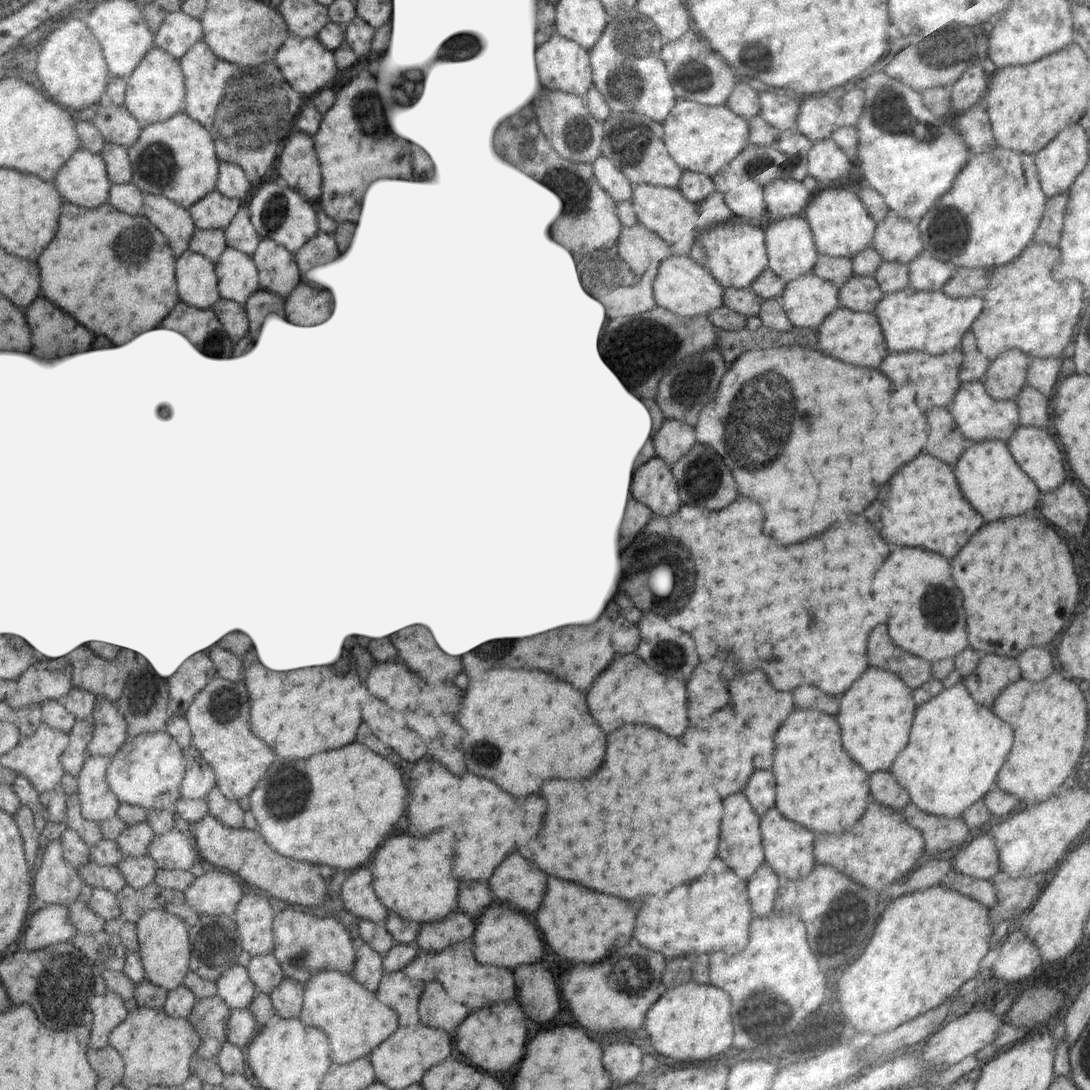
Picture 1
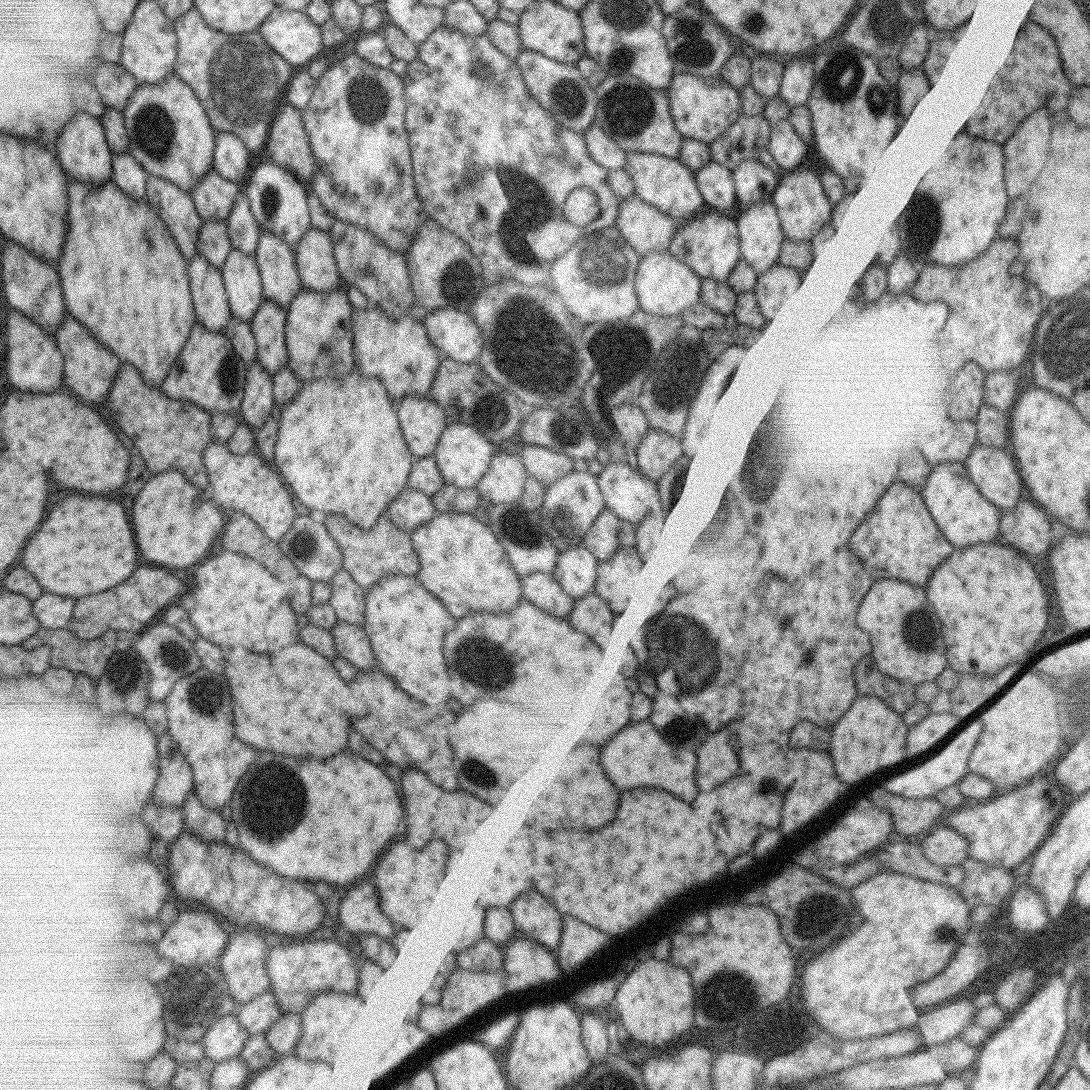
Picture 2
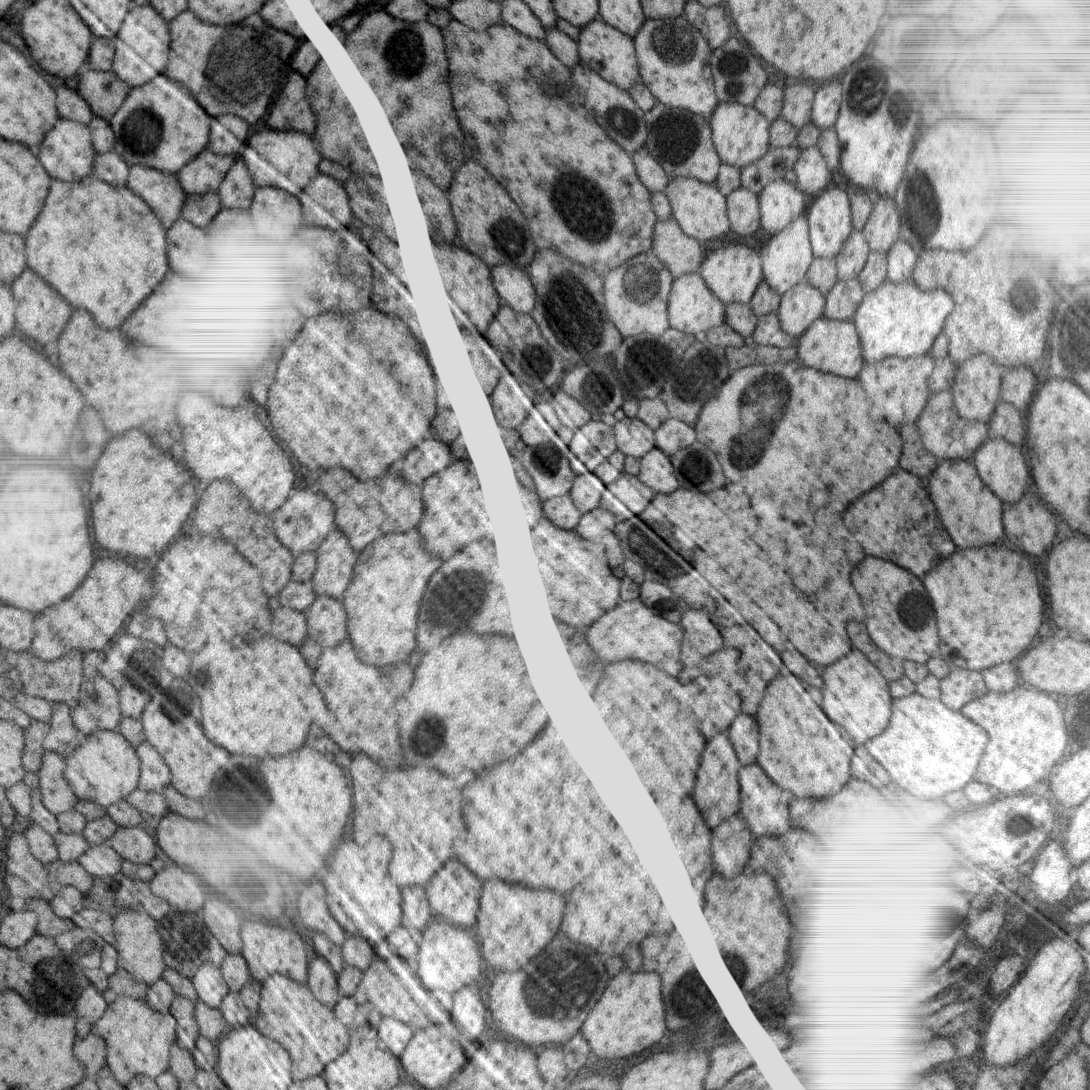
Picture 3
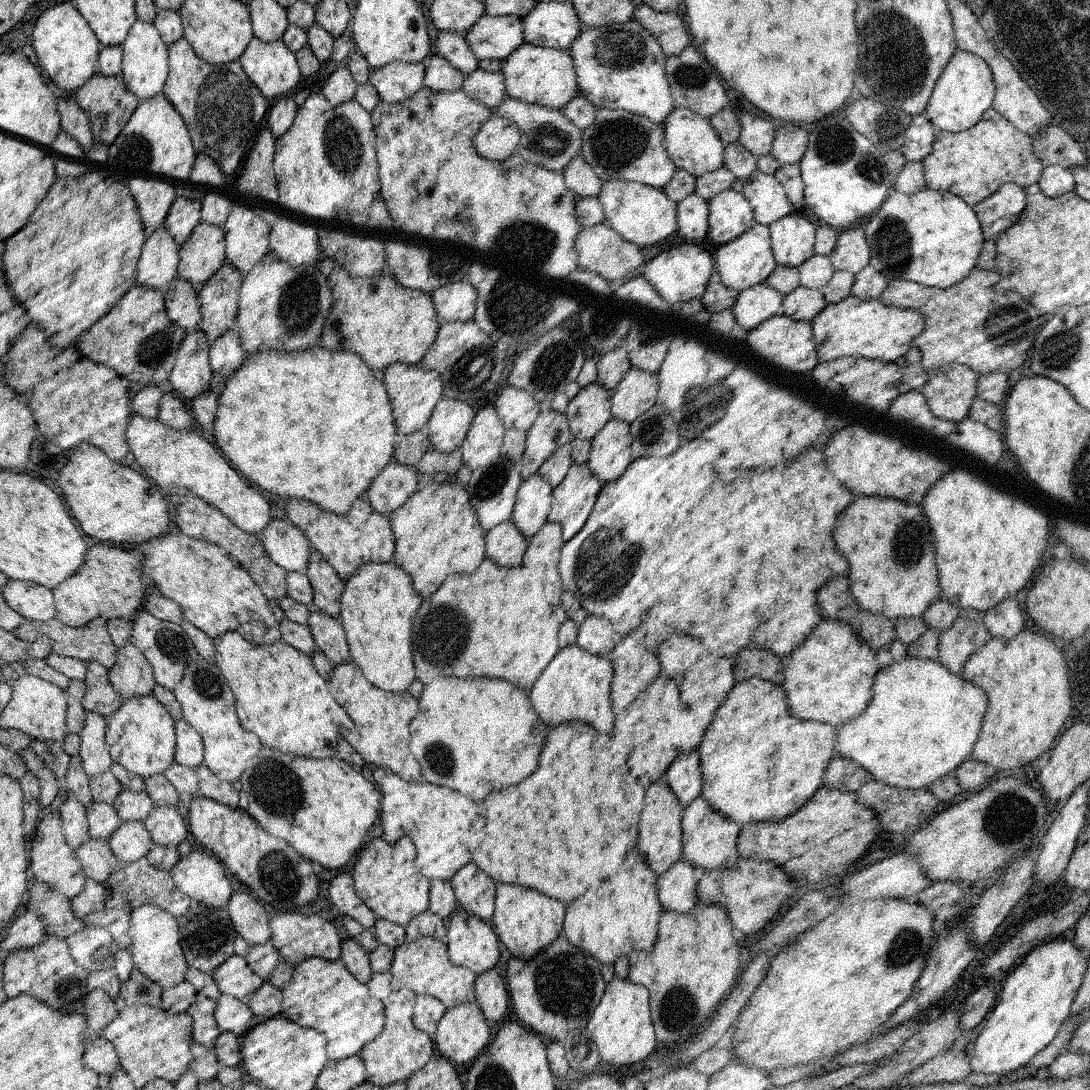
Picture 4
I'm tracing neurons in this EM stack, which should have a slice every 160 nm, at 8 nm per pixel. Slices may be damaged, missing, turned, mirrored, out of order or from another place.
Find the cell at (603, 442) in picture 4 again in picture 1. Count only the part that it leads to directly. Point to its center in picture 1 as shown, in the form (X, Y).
(654, 484)

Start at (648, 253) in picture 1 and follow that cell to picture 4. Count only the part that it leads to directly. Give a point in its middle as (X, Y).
(599, 249)

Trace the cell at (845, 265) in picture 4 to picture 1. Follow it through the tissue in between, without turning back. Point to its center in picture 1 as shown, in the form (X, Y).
(897, 241)

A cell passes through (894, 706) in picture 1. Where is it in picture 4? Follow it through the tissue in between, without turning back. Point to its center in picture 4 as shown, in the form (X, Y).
(829, 680)

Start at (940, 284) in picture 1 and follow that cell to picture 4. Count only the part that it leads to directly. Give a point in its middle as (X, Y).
(868, 285)

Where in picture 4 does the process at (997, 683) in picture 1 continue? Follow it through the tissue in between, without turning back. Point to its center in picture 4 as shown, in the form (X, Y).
(970, 633)

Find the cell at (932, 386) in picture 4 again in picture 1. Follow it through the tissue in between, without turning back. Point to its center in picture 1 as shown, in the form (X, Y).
(1006, 377)

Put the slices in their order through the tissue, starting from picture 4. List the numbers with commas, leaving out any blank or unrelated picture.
4, 3, 2, 1

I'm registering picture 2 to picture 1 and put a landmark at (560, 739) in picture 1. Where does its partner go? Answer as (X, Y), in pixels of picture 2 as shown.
(575, 795)

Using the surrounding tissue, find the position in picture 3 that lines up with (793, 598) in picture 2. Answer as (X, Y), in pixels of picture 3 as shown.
(791, 548)

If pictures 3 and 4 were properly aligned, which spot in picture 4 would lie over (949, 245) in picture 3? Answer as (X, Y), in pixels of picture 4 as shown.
(933, 286)

